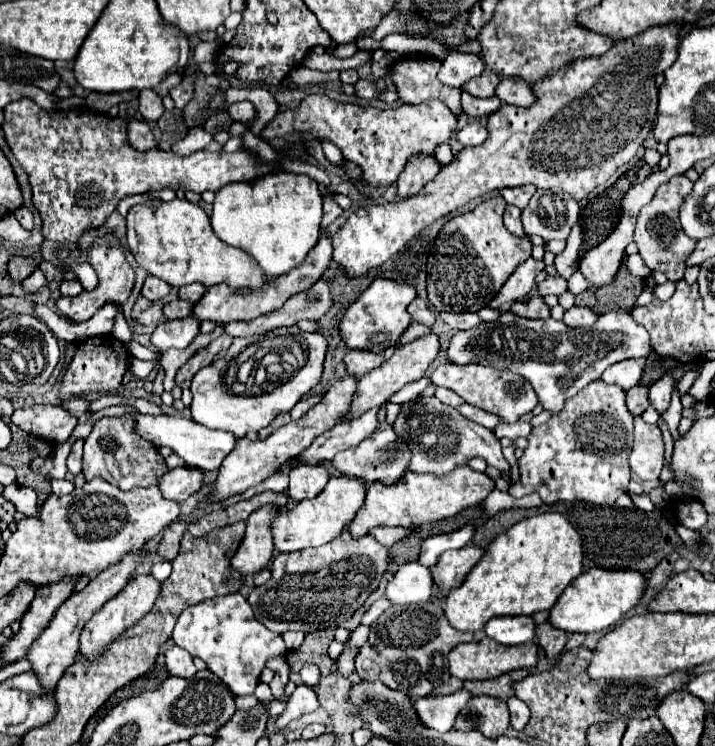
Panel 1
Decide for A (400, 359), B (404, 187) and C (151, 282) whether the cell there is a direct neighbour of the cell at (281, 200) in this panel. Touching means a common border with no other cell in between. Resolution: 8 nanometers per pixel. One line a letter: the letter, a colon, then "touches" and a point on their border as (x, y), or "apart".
A: apart
B: apart
C: apart

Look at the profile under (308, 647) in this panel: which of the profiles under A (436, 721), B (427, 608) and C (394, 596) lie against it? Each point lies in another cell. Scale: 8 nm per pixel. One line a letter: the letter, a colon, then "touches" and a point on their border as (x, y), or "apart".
A: apart
B: apart
C: apart

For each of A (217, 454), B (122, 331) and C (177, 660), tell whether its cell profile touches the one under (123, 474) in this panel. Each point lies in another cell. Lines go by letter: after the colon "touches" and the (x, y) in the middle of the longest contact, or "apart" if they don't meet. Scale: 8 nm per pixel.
A: touches (140, 436)
B: apart
C: apart

